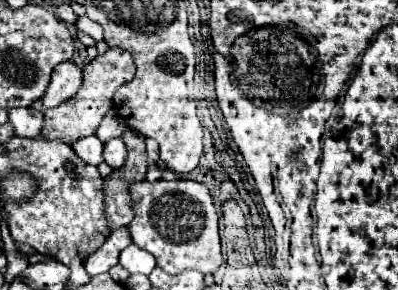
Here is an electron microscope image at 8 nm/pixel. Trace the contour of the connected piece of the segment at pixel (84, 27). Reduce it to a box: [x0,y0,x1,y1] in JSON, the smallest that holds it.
[74,17,104,41]

